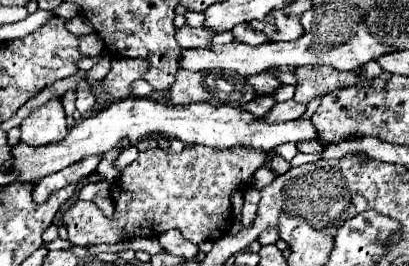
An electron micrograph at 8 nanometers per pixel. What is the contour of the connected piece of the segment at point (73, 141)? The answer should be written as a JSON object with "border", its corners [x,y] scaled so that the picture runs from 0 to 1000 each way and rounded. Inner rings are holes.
{"border":[[[318,365],[303,380],[284,380],[254,402],[230,440],[200,447],[181,470],[152,538],[127,538],[117,553],[59,553],[59,538],[39,545],[39,605],[49,613],[49,643],[59,643],[59,673],[88,688],[103,665],[137,650],[176,613],[191,613],[220,583],[259,583],[284,560],[298,530],[318,530],[333,545],[357,515],[401,515],[401,523],[440,523],[445,538],[489,538],[513,545],[523,560],[567,560],[567,553],[606,553],[626,568],[665,568],[689,538],[729,538],[743,523],[773,523],[773,492],[763,485],[758,447],[714,455],[685,470],[636,462],[616,425],[587,417],[577,402],[518,402],[509,387],[479,387],[469,402],[421,402],[401,380],[377,380],[367,365]]]}

